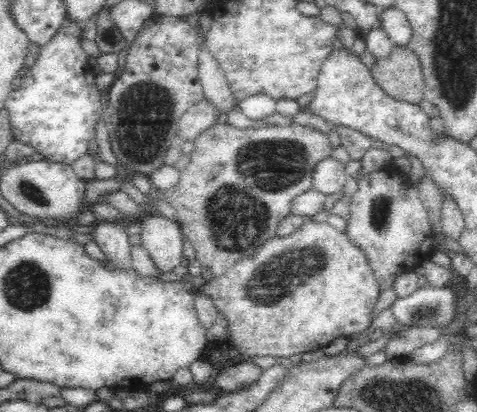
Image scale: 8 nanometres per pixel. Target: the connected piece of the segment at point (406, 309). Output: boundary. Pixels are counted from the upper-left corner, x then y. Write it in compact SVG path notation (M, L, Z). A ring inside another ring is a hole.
M425 284L406 297L396 297L391 309L395 320L407 327L442 327L458 318L456 295L449 286L436 288Z

